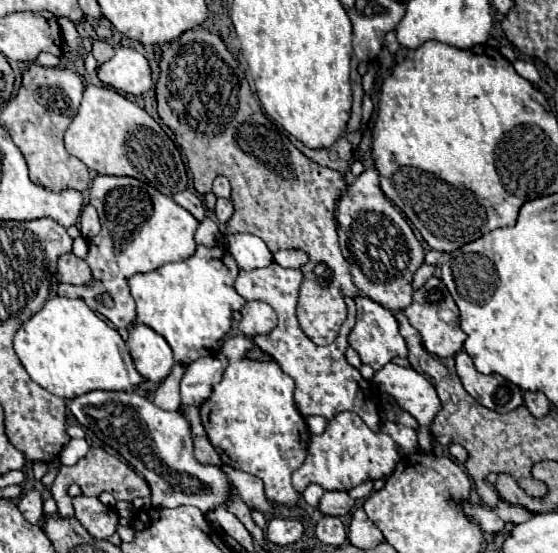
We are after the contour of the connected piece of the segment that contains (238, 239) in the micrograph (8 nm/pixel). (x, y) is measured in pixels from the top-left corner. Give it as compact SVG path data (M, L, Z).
M249 233L227 235L227 247L233 259L237 261L239 269L245 269L245 271L267 267L273 261L273 253L267 249L267 245L259 237Z

